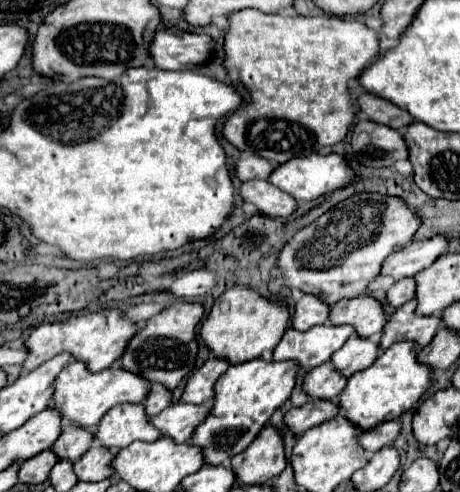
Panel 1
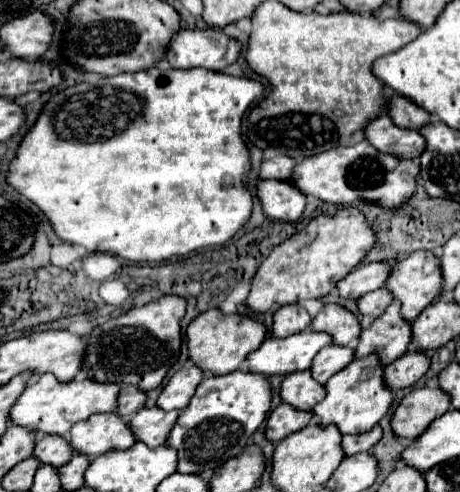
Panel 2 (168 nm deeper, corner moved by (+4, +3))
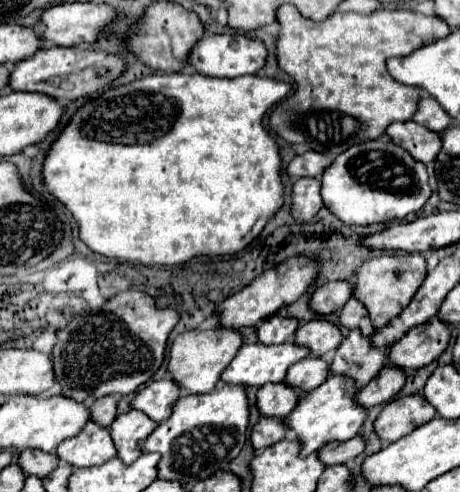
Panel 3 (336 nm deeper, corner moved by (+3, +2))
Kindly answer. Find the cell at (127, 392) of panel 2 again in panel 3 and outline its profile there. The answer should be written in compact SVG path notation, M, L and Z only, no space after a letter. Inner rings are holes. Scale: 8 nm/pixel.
M105 396L95 400L91 406L91 420L99 426L109 426L117 416L117 396Z

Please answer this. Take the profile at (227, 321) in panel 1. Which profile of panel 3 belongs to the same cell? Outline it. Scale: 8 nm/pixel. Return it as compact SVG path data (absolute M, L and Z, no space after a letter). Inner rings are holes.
M209 330L209 332L183 332L179 334L169 348L169 374L177 386L189 394L211 392L221 372L235 358L241 346L241 334L237 330Z

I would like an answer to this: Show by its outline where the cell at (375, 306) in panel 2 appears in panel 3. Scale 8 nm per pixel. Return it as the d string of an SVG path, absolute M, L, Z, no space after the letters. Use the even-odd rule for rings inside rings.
M349 298L347 304L341 308L341 314L339 314L339 324L345 326L347 330L361 330L363 336L369 336L373 326L371 326L371 320L369 320L369 314L365 310L365 306L355 300L355 298Z

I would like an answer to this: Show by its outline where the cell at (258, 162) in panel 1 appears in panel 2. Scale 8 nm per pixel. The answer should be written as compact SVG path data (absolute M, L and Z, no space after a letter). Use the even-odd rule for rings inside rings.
M278 155L274 159L262 161L260 179L290 179L294 165L296 165L296 159L286 155Z

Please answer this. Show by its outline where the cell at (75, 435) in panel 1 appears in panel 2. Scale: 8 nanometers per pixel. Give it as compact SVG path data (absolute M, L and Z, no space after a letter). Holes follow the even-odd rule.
M38 433L36 441L36 457L40 463L48 463L52 467L62 467L68 459L72 459L72 449L68 449L66 437L48 437L48 433Z

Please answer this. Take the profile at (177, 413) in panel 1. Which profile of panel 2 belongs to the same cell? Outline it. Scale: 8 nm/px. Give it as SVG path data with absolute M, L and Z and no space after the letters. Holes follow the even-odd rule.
M144 407L144 409L140 409L140 413L136 413L132 417L132 421L128 425L132 425L130 429L138 437L138 441L146 443L148 447L160 447L160 445L166 445L168 433L172 431L172 425L176 423L178 415L180 415L180 411Z

